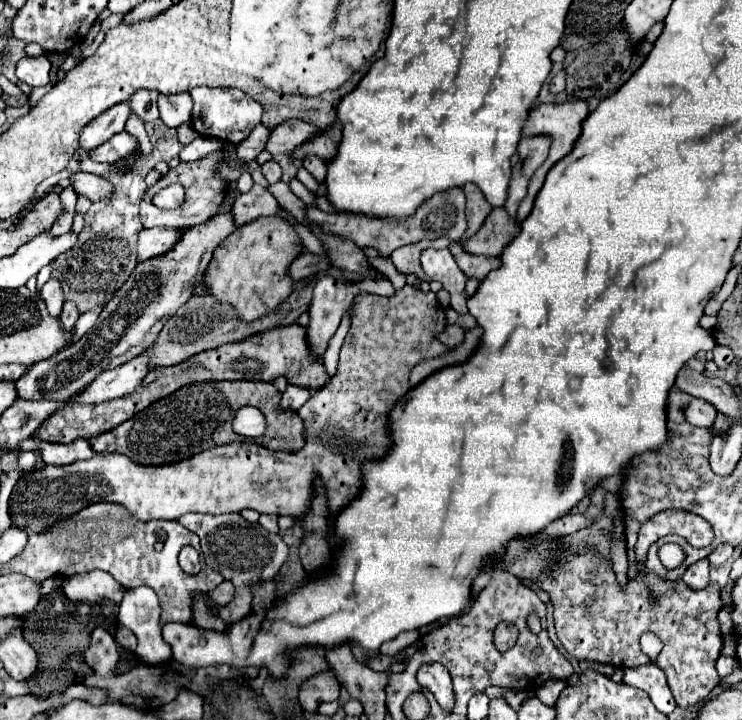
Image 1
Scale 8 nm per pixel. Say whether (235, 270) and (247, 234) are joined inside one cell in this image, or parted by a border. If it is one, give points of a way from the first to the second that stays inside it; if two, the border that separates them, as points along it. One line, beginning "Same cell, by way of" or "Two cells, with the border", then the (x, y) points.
Same cell, by way of (235, 254)

